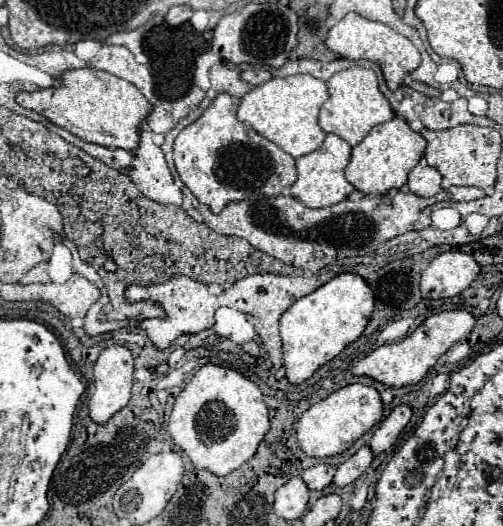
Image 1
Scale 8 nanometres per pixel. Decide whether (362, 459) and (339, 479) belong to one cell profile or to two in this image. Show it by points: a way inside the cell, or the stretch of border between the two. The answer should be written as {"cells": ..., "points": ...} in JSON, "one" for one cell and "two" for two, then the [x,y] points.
{"cells":"one","points":[[344,473]]}

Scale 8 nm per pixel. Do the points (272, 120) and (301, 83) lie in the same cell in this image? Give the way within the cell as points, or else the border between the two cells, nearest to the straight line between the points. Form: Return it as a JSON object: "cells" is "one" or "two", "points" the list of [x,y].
{"cells":"one","points":[[283,97]]}

